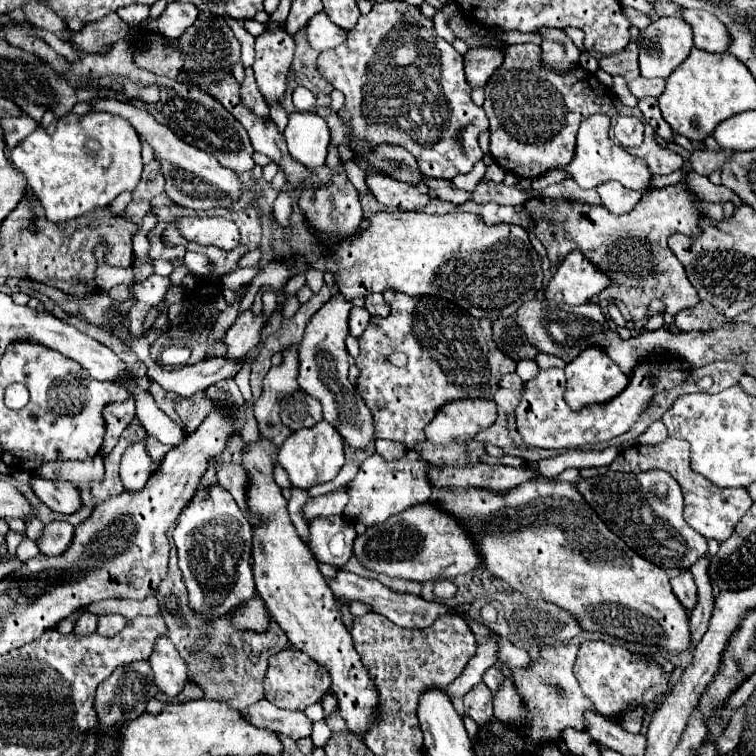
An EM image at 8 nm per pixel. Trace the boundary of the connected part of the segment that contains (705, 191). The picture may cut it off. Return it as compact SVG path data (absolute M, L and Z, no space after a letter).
M687 171L683 177L683 185L693 191L701 201L707 203L725 203L725 201L733 201L735 207L741 205L741 201L737 199L737 195L731 195L731 191L727 187L721 185L713 185L707 177L695 173L695 171Z

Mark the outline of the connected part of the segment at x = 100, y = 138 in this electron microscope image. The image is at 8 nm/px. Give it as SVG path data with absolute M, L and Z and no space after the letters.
M89 111L85 115L67 115L57 123L53 135L45 129L35 129L27 139L23 139L11 151L11 163L25 175L27 185L33 191L33 197L45 209L45 219L51 223L63 223L75 217L81 217L95 209L105 209L119 193L133 191L141 181L141 141L133 131L127 119L111 113Z

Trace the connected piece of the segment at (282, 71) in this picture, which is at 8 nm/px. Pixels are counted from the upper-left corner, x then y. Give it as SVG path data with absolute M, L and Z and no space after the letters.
M283 29L263 33L255 39L255 79L269 105L281 103L287 89L287 73L295 55L295 41Z

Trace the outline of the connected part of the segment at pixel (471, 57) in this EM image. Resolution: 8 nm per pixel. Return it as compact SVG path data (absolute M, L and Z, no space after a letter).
M493 45L469 49L465 53L465 75L469 77L471 87L483 87L489 81L489 75L503 63L503 57L503 51Z

